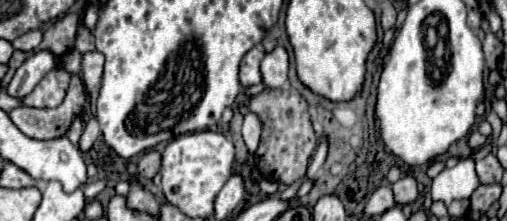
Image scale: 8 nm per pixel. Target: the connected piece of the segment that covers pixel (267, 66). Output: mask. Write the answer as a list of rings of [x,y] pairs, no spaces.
[[[276,44],[274,50],[264,54],[260,72],[262,82],[268,88],[280,88],[288,80],[288,52],[282,44]]]

